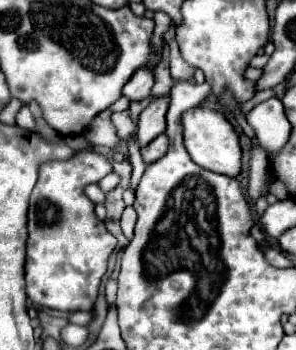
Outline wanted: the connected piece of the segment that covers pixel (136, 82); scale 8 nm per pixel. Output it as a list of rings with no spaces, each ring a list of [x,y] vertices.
[[[141,68],[141,70],[137,70],[137,72],[131,76],[131,80],[123,86],[121,96],[125,96],[125,98],[131,100],[131,102],[139,102],[139,100],[151,96],[151,86],[153,86],[153,70]]]

